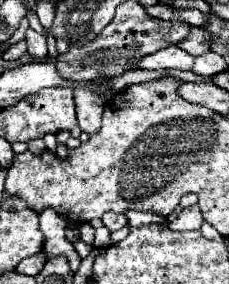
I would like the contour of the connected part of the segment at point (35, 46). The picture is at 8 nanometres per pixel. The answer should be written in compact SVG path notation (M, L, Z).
M27 29L27 53L35 61L43 61L47 57L47 37L41 33L35 33L33 29Z

